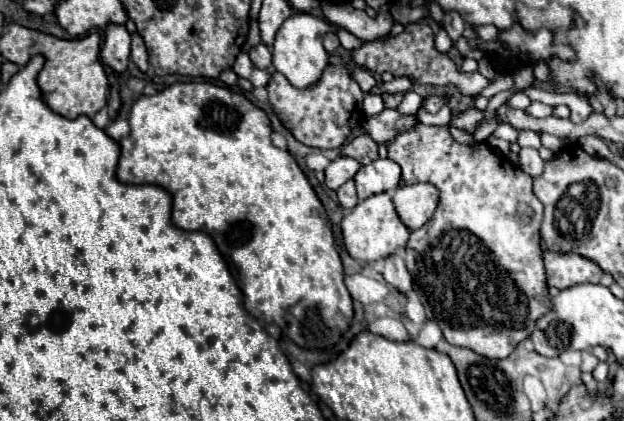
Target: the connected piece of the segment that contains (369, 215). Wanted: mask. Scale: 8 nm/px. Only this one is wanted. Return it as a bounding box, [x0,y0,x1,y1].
[342,192,410,264]

